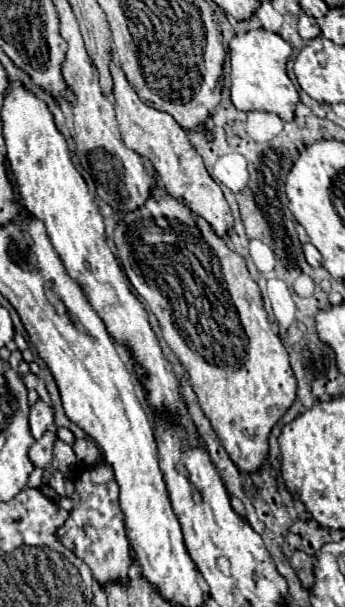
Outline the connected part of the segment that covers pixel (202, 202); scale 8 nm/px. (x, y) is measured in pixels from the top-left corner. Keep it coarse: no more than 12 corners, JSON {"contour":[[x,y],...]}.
{"contour":[[111,64],[123,142],[223,238],[219,184],[171,114],[141,102]]}

